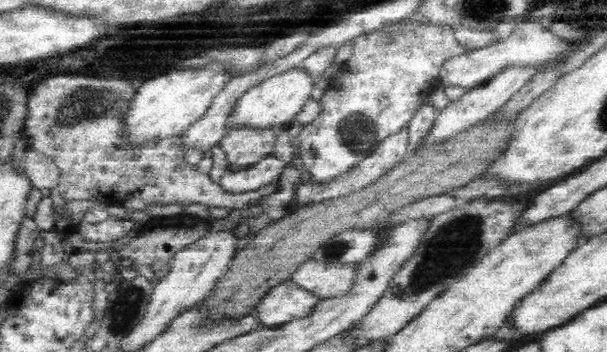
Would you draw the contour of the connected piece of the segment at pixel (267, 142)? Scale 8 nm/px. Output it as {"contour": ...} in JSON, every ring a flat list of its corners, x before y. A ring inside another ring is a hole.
{"contour":[[234,130,218,143,226,161,226,171,242,174,253,164,273,154,276,136,270,130,249,132]]}

